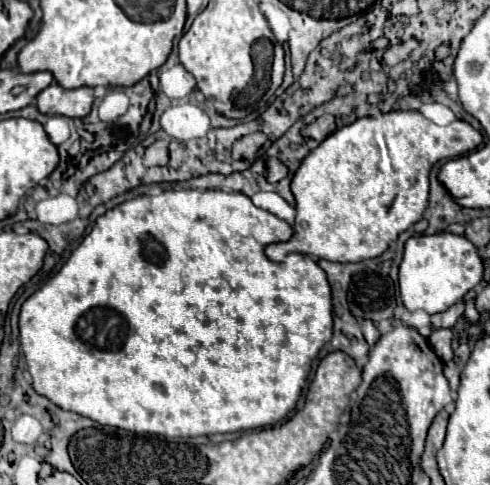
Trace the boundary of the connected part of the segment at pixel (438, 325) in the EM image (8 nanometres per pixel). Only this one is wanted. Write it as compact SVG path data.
M456 303L452 305L450 309L438 313L438 315L432 315L432 329L442 329L442 327L454 327L456 321L462 317L464 313L464 303Z

